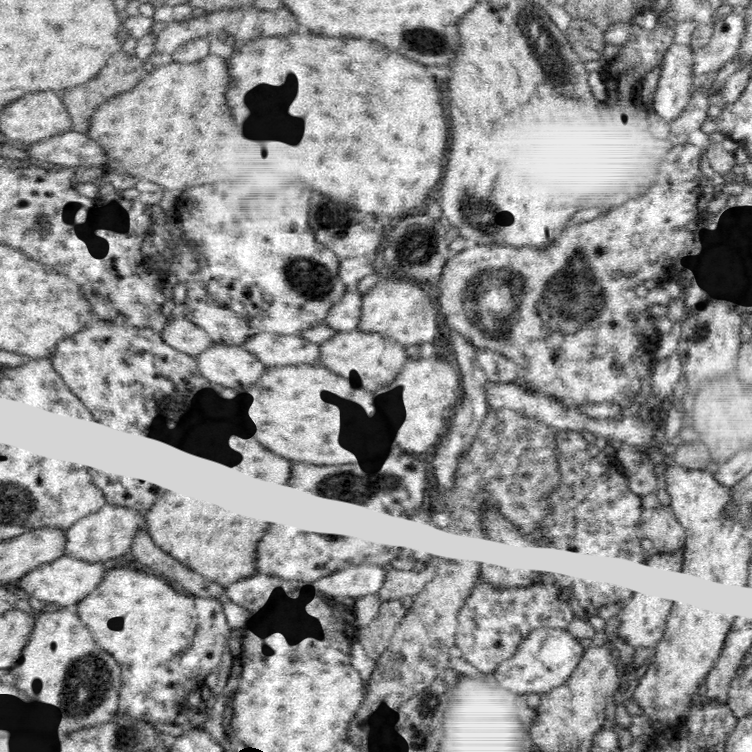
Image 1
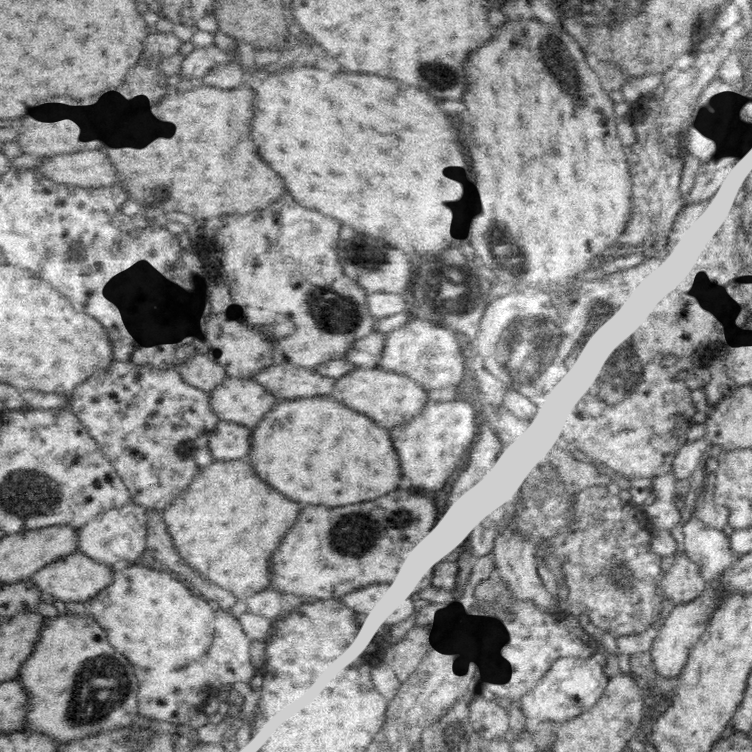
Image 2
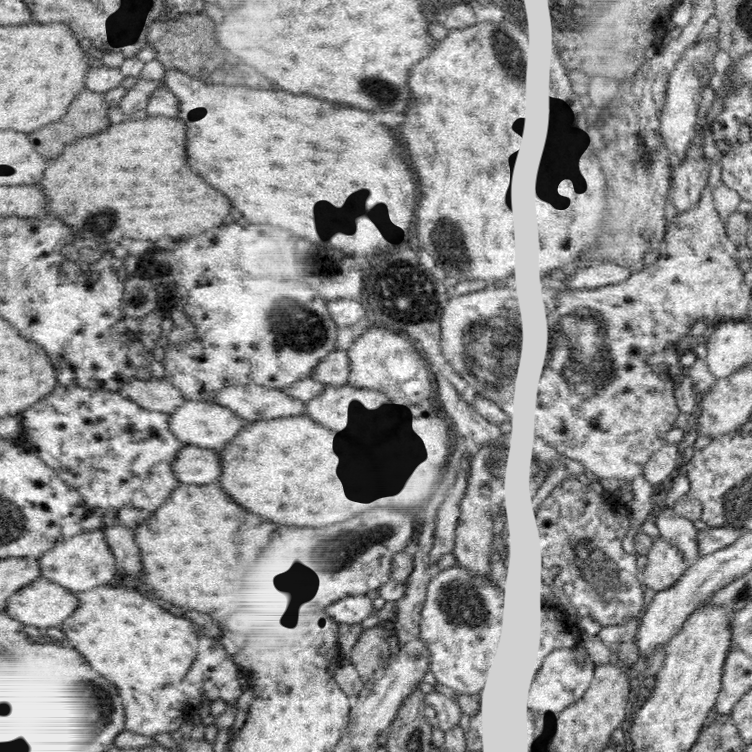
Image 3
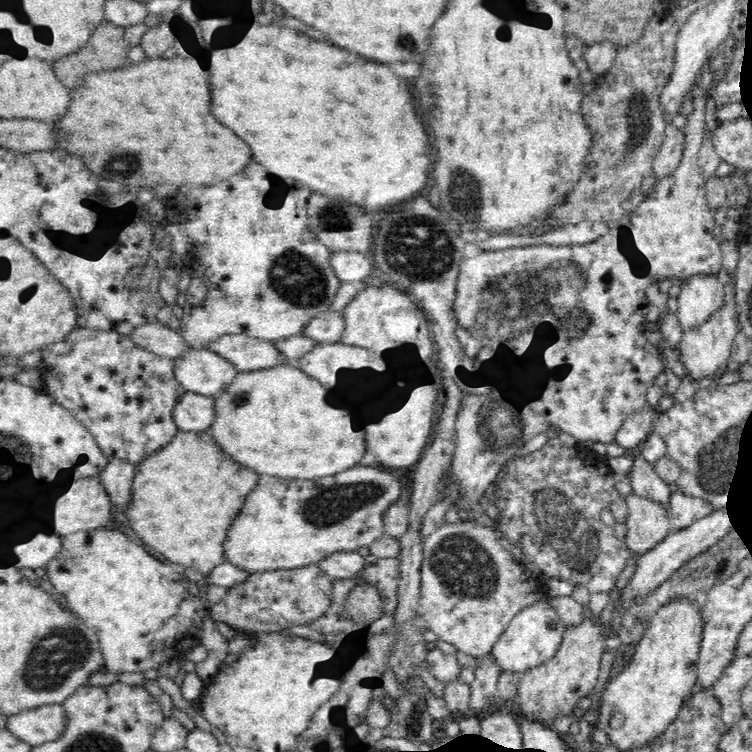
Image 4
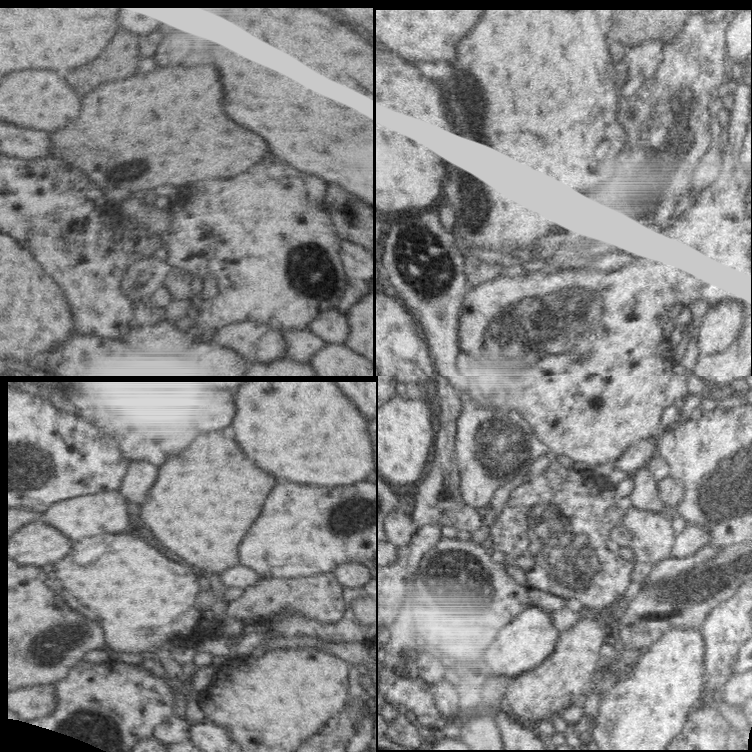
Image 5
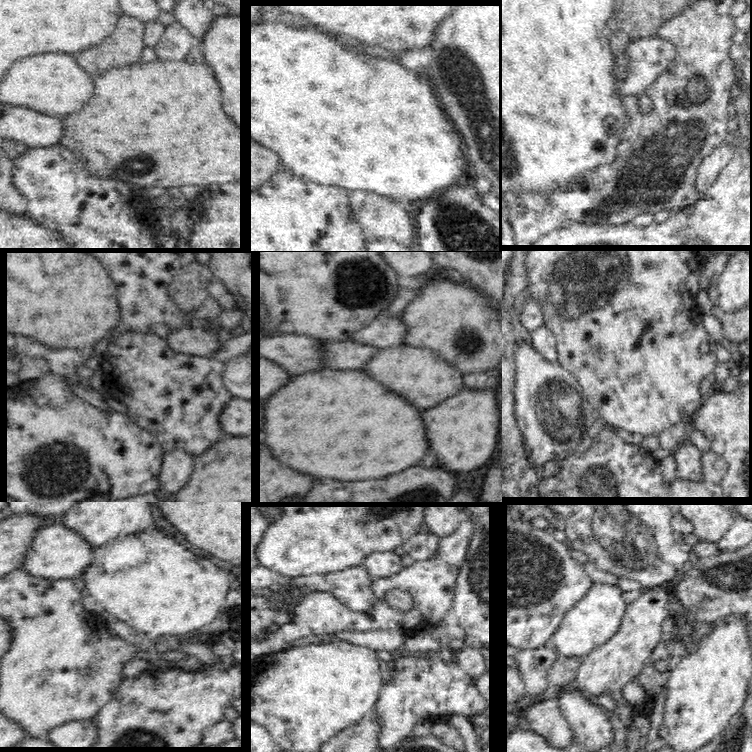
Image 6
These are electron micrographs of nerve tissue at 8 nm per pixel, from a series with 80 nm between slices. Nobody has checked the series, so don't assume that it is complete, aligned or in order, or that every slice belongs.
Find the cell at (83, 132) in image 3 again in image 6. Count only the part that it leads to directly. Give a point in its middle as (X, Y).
(125, 48)

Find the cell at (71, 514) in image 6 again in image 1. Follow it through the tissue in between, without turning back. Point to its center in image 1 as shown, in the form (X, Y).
(106, 536)

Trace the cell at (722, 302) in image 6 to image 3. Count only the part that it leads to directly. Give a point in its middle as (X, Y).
(732, 347)

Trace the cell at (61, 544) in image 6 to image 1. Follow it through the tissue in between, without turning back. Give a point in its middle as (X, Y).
(67, 580)

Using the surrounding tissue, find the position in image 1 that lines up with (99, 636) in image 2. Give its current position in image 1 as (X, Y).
(79, 637)

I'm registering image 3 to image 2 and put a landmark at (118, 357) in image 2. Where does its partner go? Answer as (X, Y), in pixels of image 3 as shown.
(71, 383)

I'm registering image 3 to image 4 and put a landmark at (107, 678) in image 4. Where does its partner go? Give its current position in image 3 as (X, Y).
(126, 735)

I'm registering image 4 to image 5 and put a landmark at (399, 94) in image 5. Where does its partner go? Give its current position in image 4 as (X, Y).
(361, 96)

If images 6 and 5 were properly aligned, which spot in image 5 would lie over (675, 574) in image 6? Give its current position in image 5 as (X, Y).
(613, 591)

